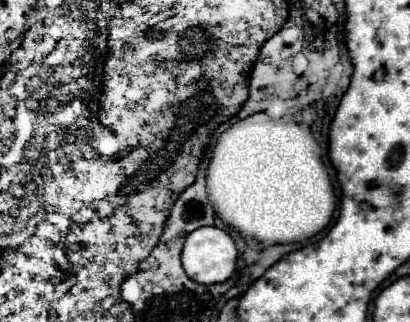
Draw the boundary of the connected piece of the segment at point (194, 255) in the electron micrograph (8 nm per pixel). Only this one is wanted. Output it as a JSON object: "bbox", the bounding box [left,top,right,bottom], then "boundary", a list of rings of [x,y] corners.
{"bbox":[182,226,238,282],"boundary":[[[202,226],[188,234],[182,248],[182,268],[194,282],[226,282],[238,260],[238,250],[230,234],[216,226]]]}

